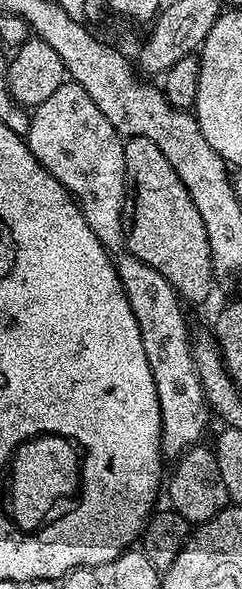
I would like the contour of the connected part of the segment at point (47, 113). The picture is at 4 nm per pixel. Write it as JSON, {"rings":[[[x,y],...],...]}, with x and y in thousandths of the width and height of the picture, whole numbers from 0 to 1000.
{"rings":[[[277,138],[178,171],[178,178],[132,183],[112,202],[120,228],[112,241],[128,260],[244,307],[318,340],[335,350],[343,368],[360,368],[360,382],[376,382],[376,396],[409,402],[467,440],[492,477],[517,492],[525,511],[541,518],[541,531],[558,531],[558,545],[574,552],[574,572],[591,579],[591,599],[607,599],[607,620],[624,620],[624,640],[640,647],[640,660],[657,674],[657,694],[665,696],[665,764],[686,774],[731,776],[785,759],[835,750],[831,737],[847,723],[872,713],[864,686],[847,683],[839,654],[822,647],[822,637],[798,613],[798,586],[781,555],[764,550],[764,535],[748,530],[752,509],[727,491],[686,477],[669,467],[640,463],[624,450],[591,450],[574,436],[558,436],[525,423],[517,414],[521,374],[500,374],[500,363],[521,363],[517,350],[517,246],[508,233],[426,199],[409,178],[376,171],[360,151],[343,144]]]}

